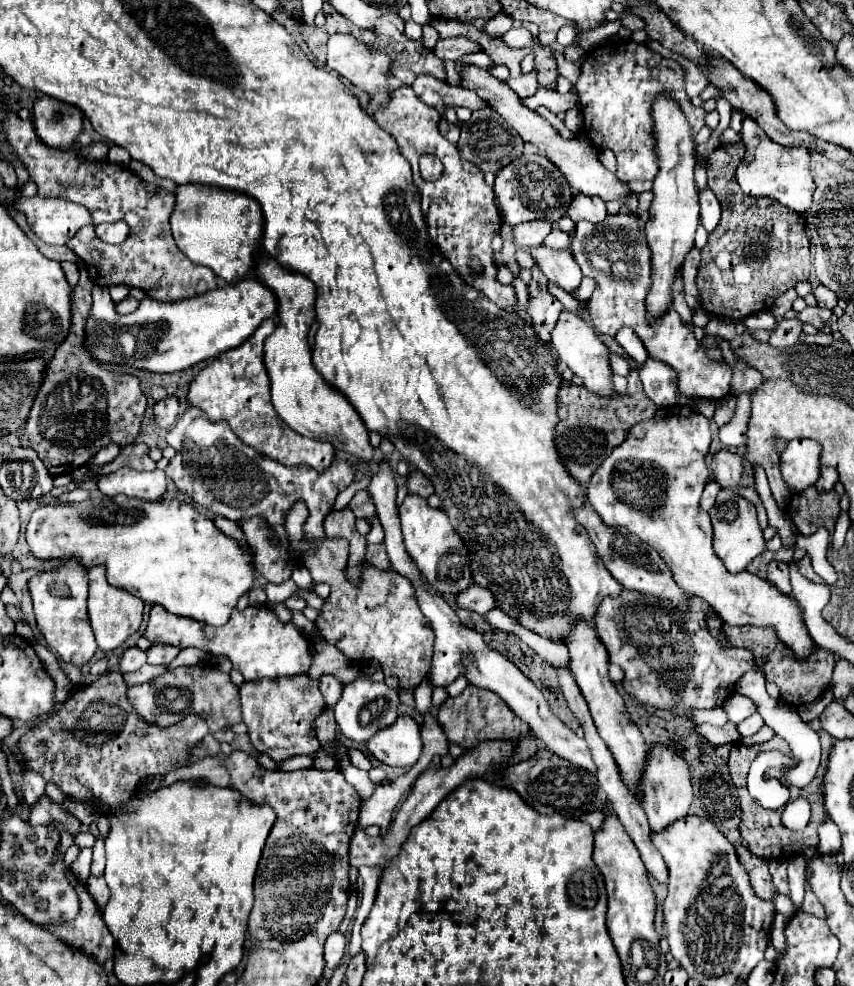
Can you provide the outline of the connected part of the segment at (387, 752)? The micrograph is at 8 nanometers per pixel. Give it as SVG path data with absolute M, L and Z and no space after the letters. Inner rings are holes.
M400 715L396 725L380 729L372 741L366 741L372 757L390 767L412 767L422 753L422 727L408 715Z

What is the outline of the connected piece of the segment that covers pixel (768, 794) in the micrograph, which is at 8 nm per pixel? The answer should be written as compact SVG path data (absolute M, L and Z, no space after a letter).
M773 750L760 753L748 771L748 791L750 795L766 809L778 809L789 801L789 789L782 785L781 781L774 777L765 777L766 769L771 766L793 765L791 758L782 752Z

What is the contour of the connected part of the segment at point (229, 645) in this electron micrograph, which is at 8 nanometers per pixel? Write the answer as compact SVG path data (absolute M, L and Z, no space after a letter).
M152 605L150 621L144 631L144 635L152 641L162 641L168 645L174 645L178 649L186 647L198 647L212 655L226 655L234 669L238 669L246 681L258 679L258 677L294 677L308 673L312 665L312 649L308 637L296 629L292 623L282 623L276 613L268 607L246 607L246 609L234 609L232 617L222 627L210 627L202 621L192 621L190 617L180 617L174 613L168 613L160 605Z

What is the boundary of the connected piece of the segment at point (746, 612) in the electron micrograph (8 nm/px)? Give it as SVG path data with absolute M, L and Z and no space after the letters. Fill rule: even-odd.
M668 407L658 409L656 417L634 425L628 431L628 437L622 445L618 445L608 459L596 469L588 483L588 501L602 517L606 525L624 527L630 533L638 535L652 549L660 553L666 565L672 569L676 583L690 595L702 597L714 609L714 613L726 621L726 625L754 625L754 627L772 627L784 645L794 651L798 661L806 661L814 651L816 643L812 641L808 627L804 625L804 613L800 613L800 605L796 605L794 597L780 593L768 579L762 579L750 571L742 571L730 575L722 561L712 551L712 525L710 515L700 507L700 495L710 481L706 455L712 441L710 421L696 413L690 407Z

